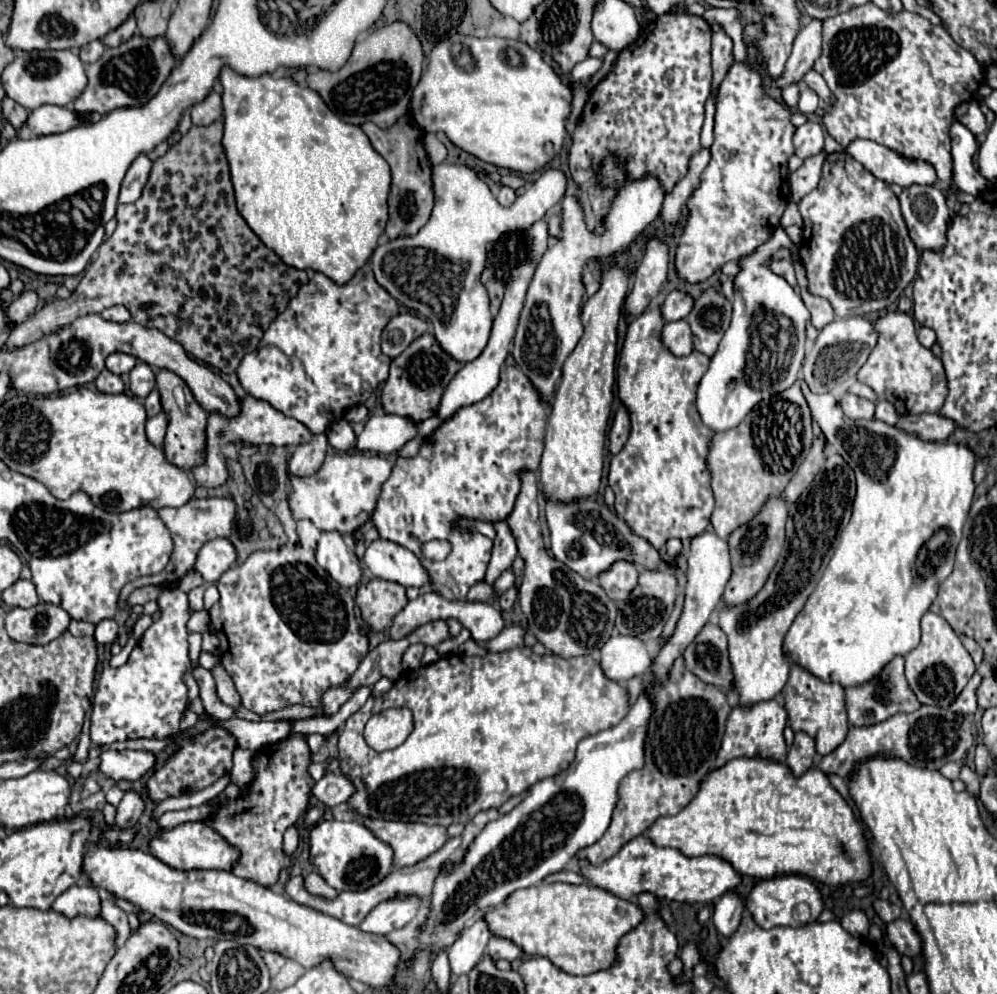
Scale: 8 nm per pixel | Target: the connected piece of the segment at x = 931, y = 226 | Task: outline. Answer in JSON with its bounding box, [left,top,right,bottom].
[899,186,951,248]

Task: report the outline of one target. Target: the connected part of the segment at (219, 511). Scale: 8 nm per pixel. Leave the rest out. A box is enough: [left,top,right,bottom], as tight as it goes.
[121,498,235,600]

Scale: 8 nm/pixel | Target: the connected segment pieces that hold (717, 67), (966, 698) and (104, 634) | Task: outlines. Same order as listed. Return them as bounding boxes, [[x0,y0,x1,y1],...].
[[711,24,733,88],[947,674,981,714],[95,620,117,644]]

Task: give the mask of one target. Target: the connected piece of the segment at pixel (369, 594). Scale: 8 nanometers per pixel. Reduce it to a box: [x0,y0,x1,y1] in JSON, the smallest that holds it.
[355,578,407,632]

